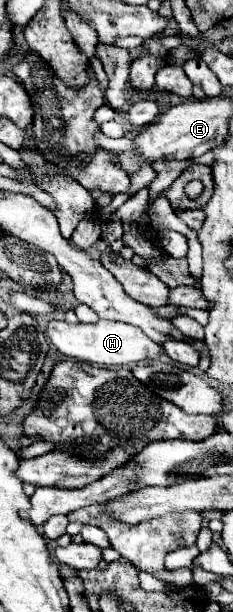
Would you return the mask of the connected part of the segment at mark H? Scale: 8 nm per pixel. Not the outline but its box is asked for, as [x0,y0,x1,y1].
[48,319,164,367]

